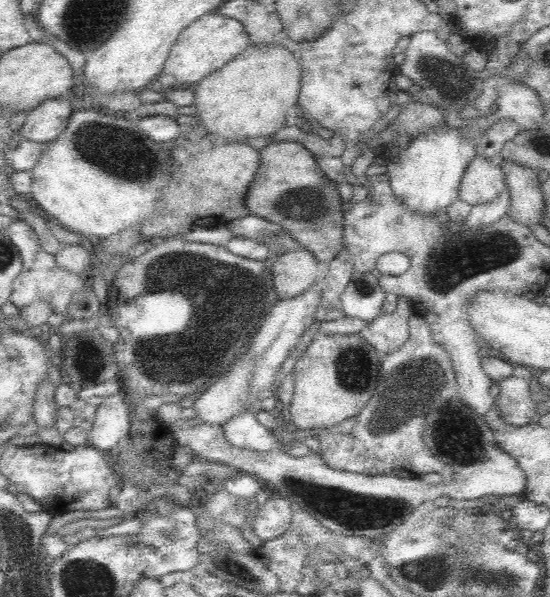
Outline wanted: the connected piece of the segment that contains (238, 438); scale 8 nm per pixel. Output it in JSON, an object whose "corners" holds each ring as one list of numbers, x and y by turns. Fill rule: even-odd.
{"corners":[[242,410,238,415,223,423,225,438,237,448,268,451,279,448,277,437,257,420,256,414]]}

